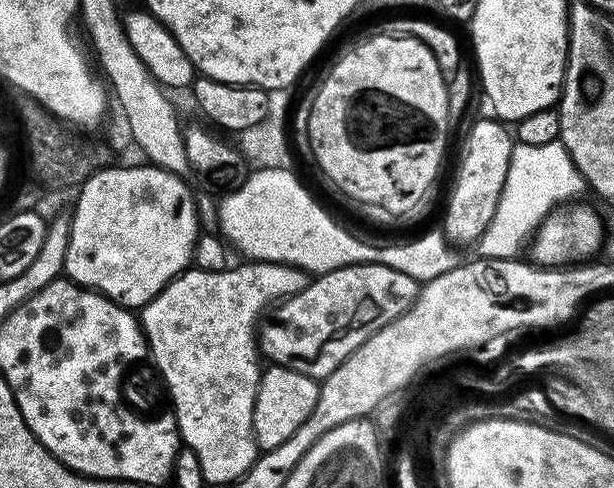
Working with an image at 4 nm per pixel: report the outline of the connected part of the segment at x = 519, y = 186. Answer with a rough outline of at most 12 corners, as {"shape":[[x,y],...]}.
{"shape":[[562,142],[541,149],[543,168],[523,179],[514,152],[482,258],[516,258],[556,205],[586,179]]}

